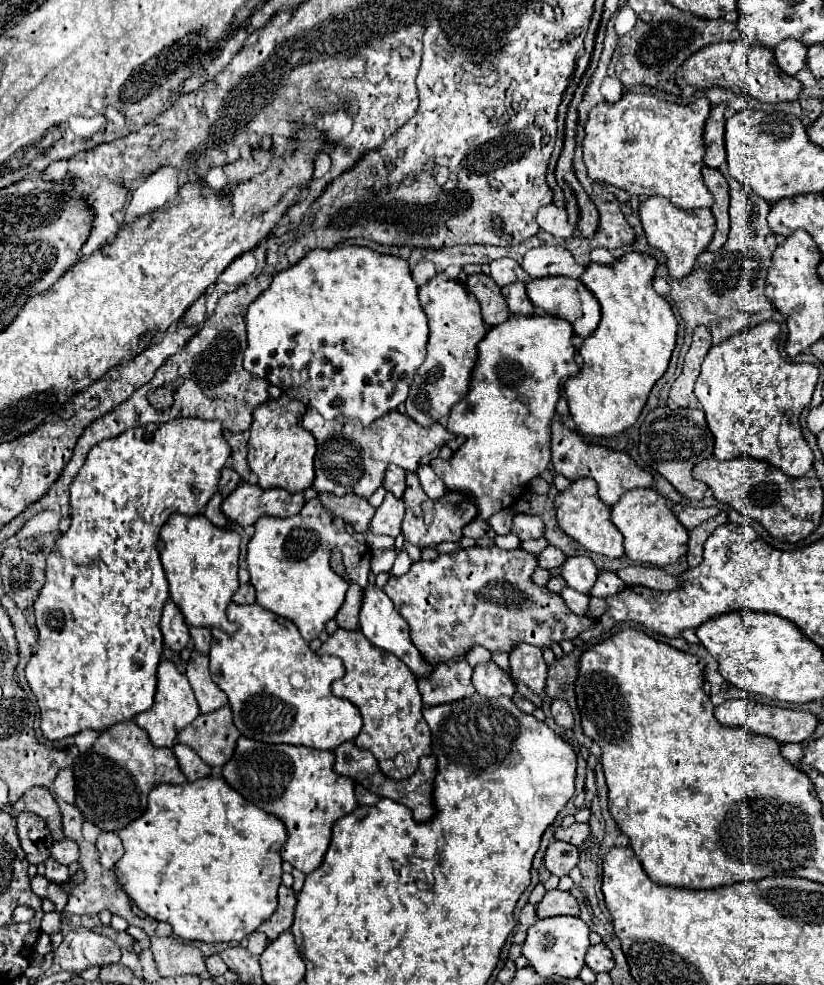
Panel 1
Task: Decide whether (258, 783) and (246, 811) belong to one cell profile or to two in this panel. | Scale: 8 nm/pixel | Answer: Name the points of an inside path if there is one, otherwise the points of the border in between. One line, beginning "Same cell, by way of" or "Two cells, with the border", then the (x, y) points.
Two cells, with the border (222, 776), (245, 799), (254, 803), (263, 811), (276, 815), (284, 824)

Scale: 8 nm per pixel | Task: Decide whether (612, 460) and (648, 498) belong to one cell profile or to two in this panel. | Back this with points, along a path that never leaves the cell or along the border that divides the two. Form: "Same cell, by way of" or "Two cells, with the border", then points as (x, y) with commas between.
Two cells, with the border (610, 506), (616, 505), (620, 501), (620, 498), (630, 490), (640, 488), (654, 488)

